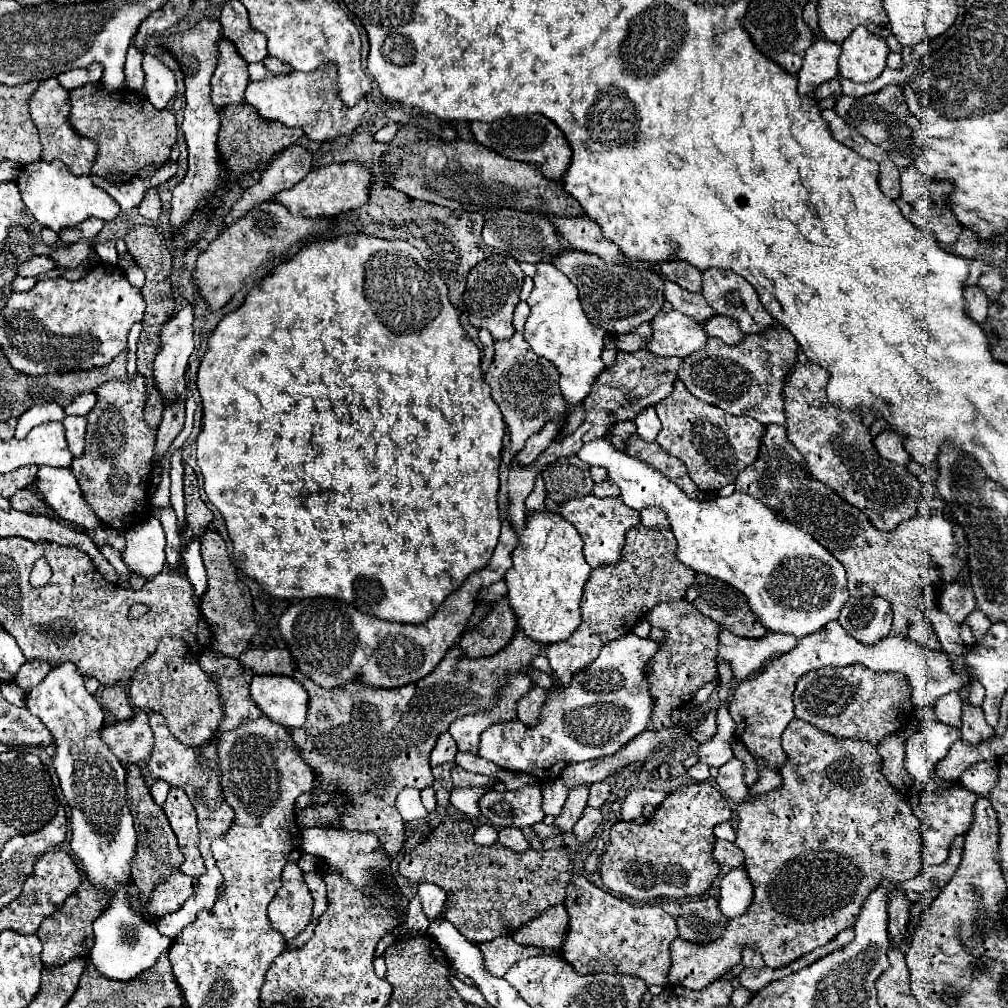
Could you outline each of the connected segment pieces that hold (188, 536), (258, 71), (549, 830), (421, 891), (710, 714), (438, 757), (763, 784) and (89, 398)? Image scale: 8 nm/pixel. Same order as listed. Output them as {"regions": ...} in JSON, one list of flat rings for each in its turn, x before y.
{"regions":[[[184,466,184,496,186,496,188,528,182,536,182,546,186,546,192,538,198,538,202,532,206,532,206,528,212,520,212,512,200,498,198,480,196,480,196,474,190,466]],[[262,62,250,64,248,74,250,74,250,80,266,80,266,78,274,78,274,76,276,76,276,74,272,74,270,70,266,70,266,66,264,66]],[[544,822,536,823,532,826,532,830,534,830,534,834,536,836,540,836,542,840,548,840,548,838,556,838,556,836,564,836,562,834,562,830,558,830,556,828,556,824,544,824]],[[420,884,418,886,418,898,422,902,422,910,428,920,434,920,440,916,444,902,446,902,446,892,436,886,436,884]],[[708,710,702,718,699,719,696,732,693,731,692,737,702,744,709,740,716,732,716,710]],[[448,732,440,734,440,738,436,740,434,750,430,752,430,766,434,768,434,766,446,764,446,762,452,762,456,752,458,752,458,748,456,748,454,738,448,738]],[[754,756,754,760,756,760,756,764,758,764,760,780,750,786,750,792,752,792,752,794,762,794,762,792,770,792,778,789,778,786,782,784,780,774,778,774,774,768,770,768,762,758]],[[86,392,86,394,80,394,76,396,76,400,66,408,68,414,88,414,96,404,96,394,92,392]]]}

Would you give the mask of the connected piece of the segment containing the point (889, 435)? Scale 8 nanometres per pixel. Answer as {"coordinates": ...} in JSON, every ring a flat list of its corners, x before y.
{"coordinates":[[884,430,884,432,880,432,876,438,874,438,874,448,876,448,876,452,882,456,882,458,886,458,886,460,890,460,890,462,894,462,894,464,900,464,900,466,906,466,908,462,910,462,910,456,906,454,906,450,902,448,902,436,900,434,896,434,894,430]]}

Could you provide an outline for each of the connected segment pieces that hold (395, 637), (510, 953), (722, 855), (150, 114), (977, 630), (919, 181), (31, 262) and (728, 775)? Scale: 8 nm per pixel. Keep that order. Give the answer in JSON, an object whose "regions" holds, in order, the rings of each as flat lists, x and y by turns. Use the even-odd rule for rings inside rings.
{"regions":[[[504,522,500,542,488,566,468,576,462,588,448,596,446,602,436,610,436,614,422,624,408,626,386,622,374,616,366,616,340,600,308,598,292,604,282,614,282,618,278,620,278,630,298,670,310,676,310,680,314,680,314,684,322,688,346,686,352,680,358,680,372,688,400,688,412,684,430,674,444,658,444,654,458,644,464,626,476,606,480,590,502,580,506,570,512,568,510,554,516,542,516,532,512,532,512,528]],[[510,936,496,938,492,942,482,942,478,944,482,956,484,956,484,968,492,976,504,976,510,968,510,964,518,962,520,958,530,958,530,956,544,956,544,954,554,954,560,956,560,952,552,948,530,948,530,946,520,946,516,944]],[[716,840,712,854,718,864,726,864,730,868,738,868,744,864,744,852,734,842,728,840]],[[102,82,84,84,82,88,70,90,70,124,74,130,78,130,80,136,90,138,98,144,98,154,92,166,92,174,112,180,112,182,128,182,130,178,138,176,138,170,148,164,162,164,166,158,170,158,172,146,176,144,176,118,168,110,156,110,146,98,132,94,126,90,126,98,120,94,110,94,106,88,102,88]],[[974,610,968,618,966,618,966,622,970,624,970,628,972,628,972,634,974,634,974,640,980,640,986,632,988,632,988,628,992,626,992,622,988,620,988,616,982,612,982,610]],[[910,164,910,168,904,168,900,174,900,182,902,182,902,198,912,204,916,198,922,196,926,182,924,176,918,172,918,168,914,168,914,164]],[[32,256,26,262,20,262,16,266,16,276,38,276,42,272,48,272,54,268,54,262,48,256]],[[734,756,732,760,728,760,728,762,720,768,720,774,718,774,718,778,716,778,718,788,720,788,728,798,732,798,734,802,744,802,744,800,750,800,750,798,752,798,752,796,748,794,746,784,744,784,743,771,743,763]]]}

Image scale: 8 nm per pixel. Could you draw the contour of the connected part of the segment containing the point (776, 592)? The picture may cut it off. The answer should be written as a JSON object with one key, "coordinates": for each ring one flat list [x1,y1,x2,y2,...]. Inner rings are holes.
{"coordinates":[[604,438,584,444,578,452,578,458,582,458,590,466,606,468,608,478,620,488,620,498,624,500,626,506,634,510,644,510,650,506,662,508,668,516,670,528,678,542,678,550,676,550,678,560,696,572,724,580,734,588,738,588,740,592,744,592,748,598,748,606,770,632,786,632,786,634,794,634,796,638,802,638,812,632,818,632,830,620,838,620,840,610,848,600,844,566,806,532,802,532,800,528,796,528,786,520,778,520,778,516,762,502,754,500,748,494,738,494,738,492,734,492,728,498,694,502,668,476,656,472,656,468,650,468,650,464,646,464,644,460,636,460,626,452,616,450]]}

